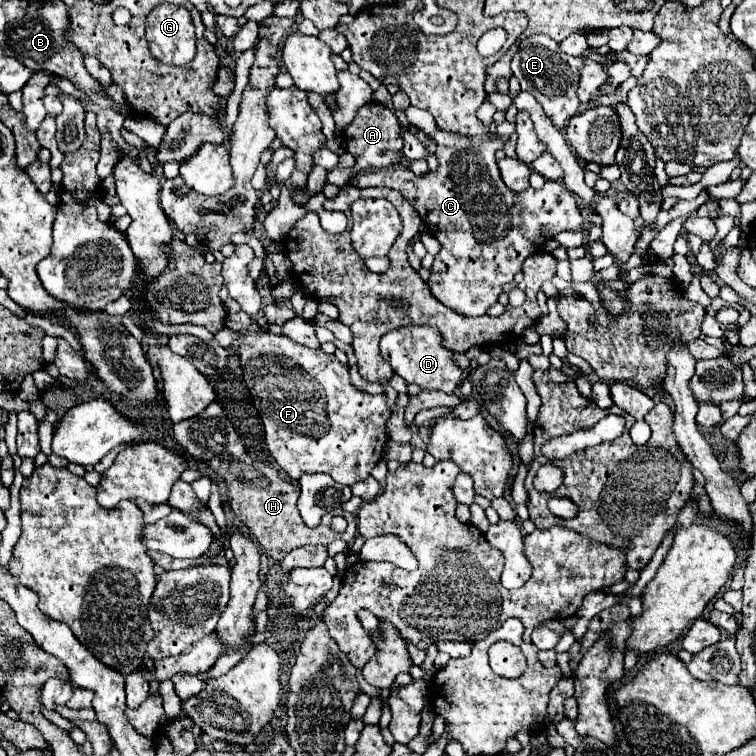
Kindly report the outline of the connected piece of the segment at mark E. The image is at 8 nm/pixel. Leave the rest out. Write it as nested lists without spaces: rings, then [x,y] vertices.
[[[528,37],[520,41],[518,51],[512,57],[512,73],[520,81],[522,91],[528,91],[536,97],[536,101],[542,105],[550,121],[562,129],[570,117],[578,113],[578,97],[576,97],[576,87],[580,79],[580,67],[582,67],[582,57],[570,57],[560,51],[560,45],[546,37]]]

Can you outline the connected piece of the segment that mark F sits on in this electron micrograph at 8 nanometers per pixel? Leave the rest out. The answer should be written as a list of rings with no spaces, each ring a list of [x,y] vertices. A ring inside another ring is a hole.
[[[248,331],[240,337],[238,351],[244,369],[244,381],[264,423],[266,445],[290,479],[298,481],[304,473],[326,473],[336,483],[354,485],[370,475],[372,467],[382,459],[384,445],[388,441],[386,421],[390,411],[386,397],[360,393],[350,383],[348,365],[342,365],[334,355],[326,355],[320,349],[306,349],[284,335]]]

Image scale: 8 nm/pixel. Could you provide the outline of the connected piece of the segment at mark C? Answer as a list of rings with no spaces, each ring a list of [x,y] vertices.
[[[416,111],[416,127],[430,133],[436,141],[438,169],[426,171],[426,175],[414,175],[404,165],[360,171],[346,185],[360,189],[390,187],[412,201],[426,231],[442,245],[430,267],[428,287],[432,295],[464,317],[486,315],[498,301],[504,285],[514,281],[514,275],[534,251],[562,231],[580,231],[584,219],[574,195],[556,181],[546,181],[538,191],[532,187],[524,193],[510,191],[500,179],[494,159],[496,149],[504,147],[498,133],[488,143],[472,143],[468,137],[440,131],[426,111]]]

